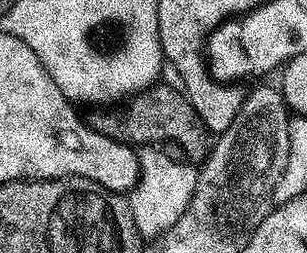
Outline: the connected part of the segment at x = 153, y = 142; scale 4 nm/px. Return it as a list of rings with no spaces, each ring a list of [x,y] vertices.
[[[155,83],[149,89],[143,89],[142,92],[133,94],[128,101],[130,106],[123,113],[114,109],[118,107],[106,107],[101,111],[94,111],[94,114],[88,117],[90,128],[97,129],[99,133],[104,134],[105,137],[111,137],[113,141],[121,141],[131,147],[139,147],[138,145],[162,147],[165,146],[162,144],[167,141],[170,145],[179,145],[187,160],[203,160],[208,151],[208,141],[206,145],[208,135],[199,123],[195,109],[186,98],[185,92],[162,84]]]

